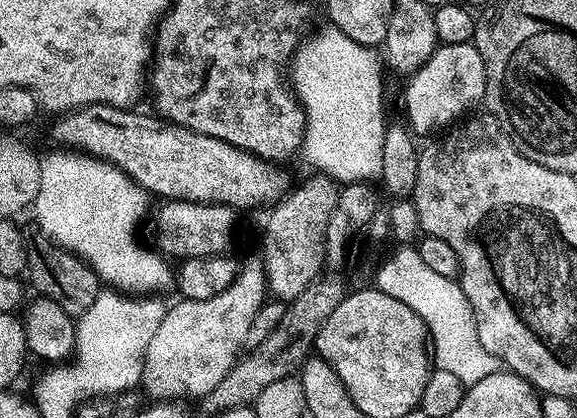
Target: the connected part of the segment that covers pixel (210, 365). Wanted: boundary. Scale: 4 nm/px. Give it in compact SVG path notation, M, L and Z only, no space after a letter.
M255 253L240 262L238 275L221 295L196 301L179 299L175 306L172 304L147 348L142 388L147 388L155 399L201 399L213 391L240 359L253 315L257 315L268 297L263 259Z

